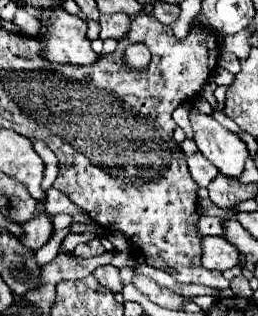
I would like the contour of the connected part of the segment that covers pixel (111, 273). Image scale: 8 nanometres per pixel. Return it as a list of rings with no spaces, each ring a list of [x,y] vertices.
[[[98,266],[94,272],[92,272],[102,286],[108,286],[112,292],[120,292],[122,290],[122,282],[120,282],[120,276],[118,276],[118,268],[114,266]]]

